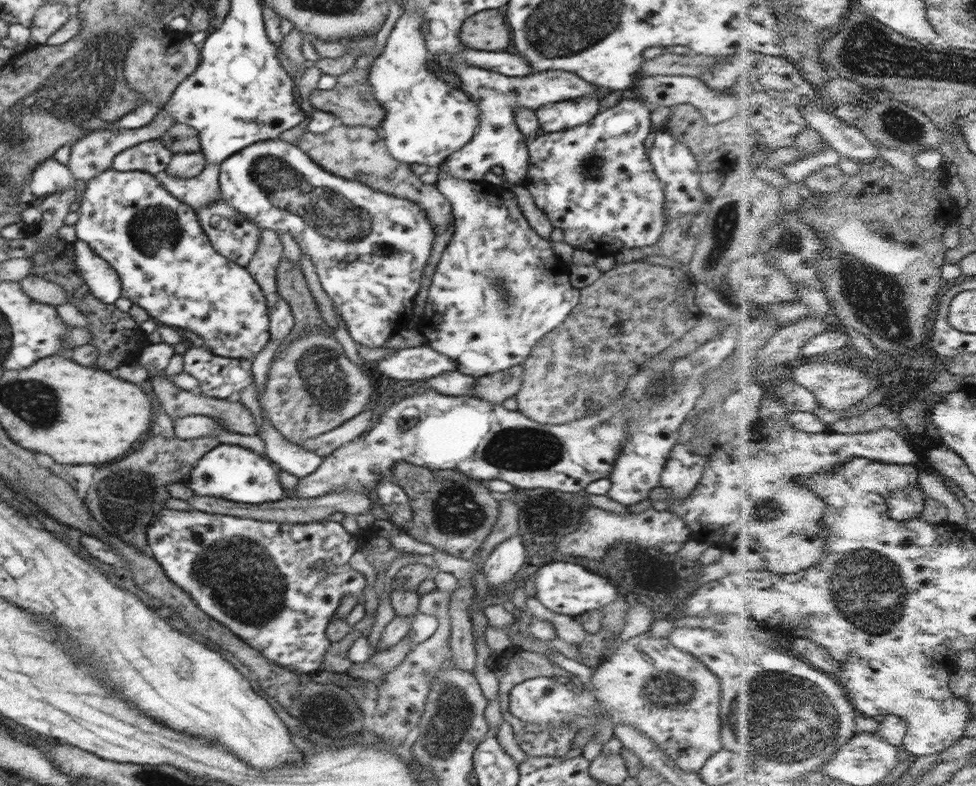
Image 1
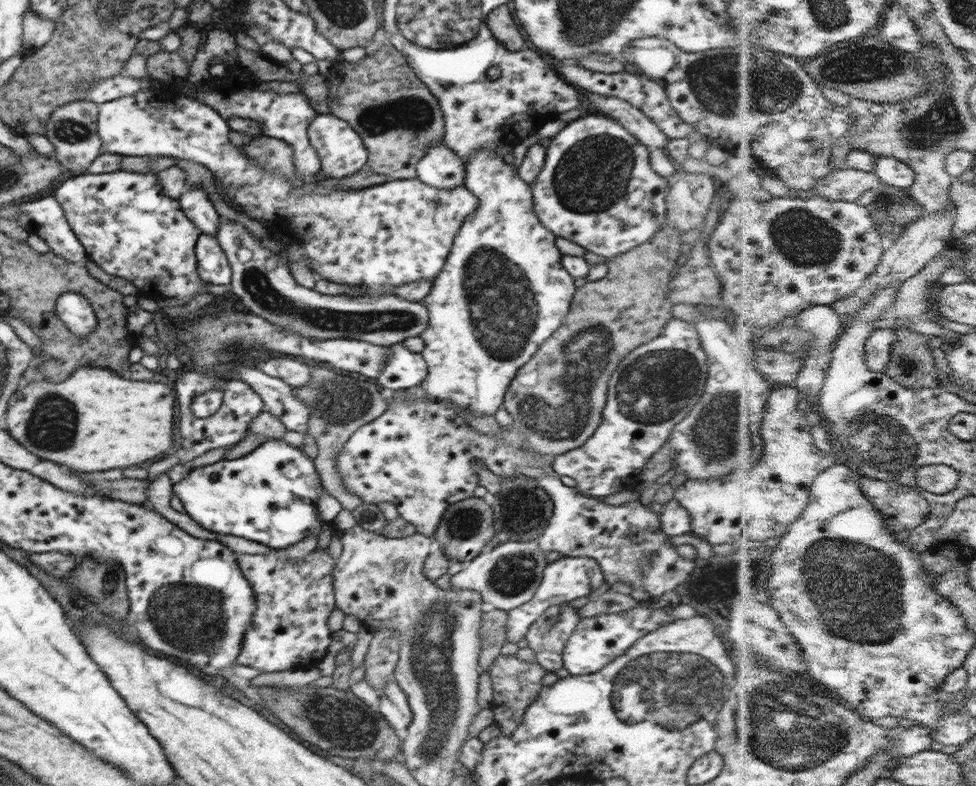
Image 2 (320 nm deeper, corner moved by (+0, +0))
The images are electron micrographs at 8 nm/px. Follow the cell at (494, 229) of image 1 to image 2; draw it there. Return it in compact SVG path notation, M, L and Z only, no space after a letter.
M486 147L476 151L472 160L465 166L465 170L466 177L463 187L478 198L478 209L464 221L442 270L434 278L433 287L429 290L428 296L422 300L429 313L428 328L420 336L421 340L425 342L421 355L427 362L428 372L426 378L419 385L432 401L437 400L438 403L445 403L448 407L459 406L465 410L471 410L477 416L486 416L487 414L496 414L496 410L503 404L507 388L516 376L518 369L525 365L537 352L539 346L561 327L570 311L577 287L574 285L574 279L561 263L563 256L555 245L554 235L539 222L532 209L534 204L530 187L520 179L519 172L514 166L506 164L502 157L496 156L496 147Z

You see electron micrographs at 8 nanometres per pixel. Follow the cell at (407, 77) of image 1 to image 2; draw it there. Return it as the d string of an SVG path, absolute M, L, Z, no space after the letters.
M443 140L435 142L431 148L427 150L424 158L418 161L416 165L416 179L420 180L427 186L436 189L452 189L456 187L463 187L466 177L466 170L462 160L456 156L453 150L448 149Z

